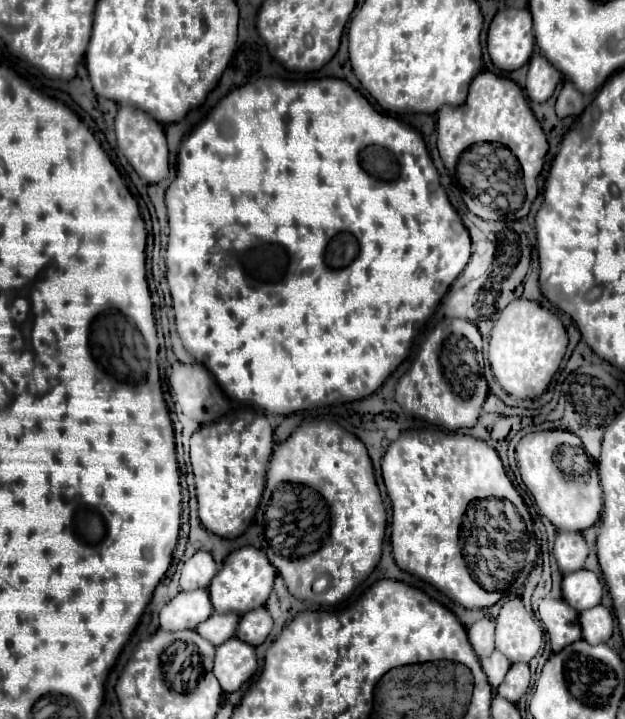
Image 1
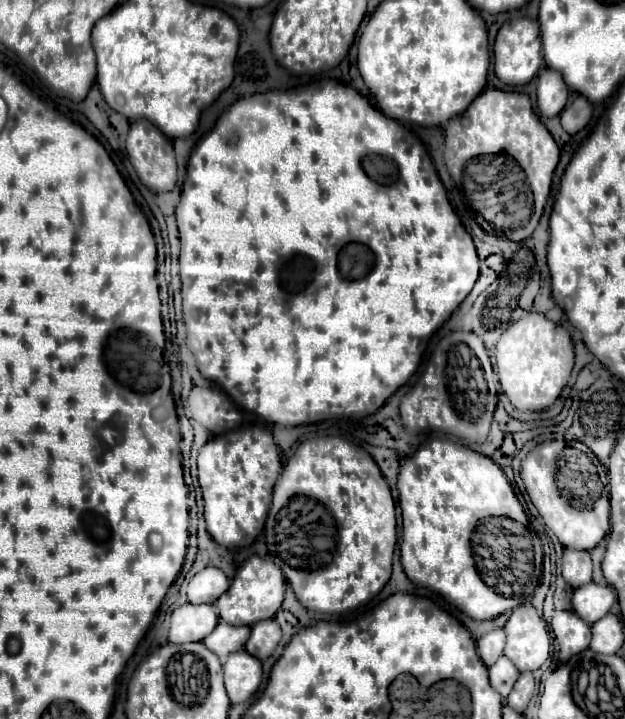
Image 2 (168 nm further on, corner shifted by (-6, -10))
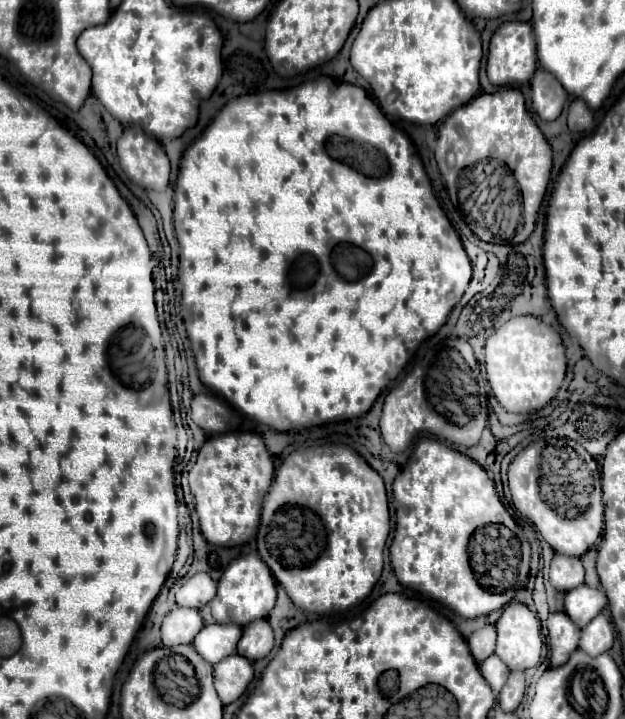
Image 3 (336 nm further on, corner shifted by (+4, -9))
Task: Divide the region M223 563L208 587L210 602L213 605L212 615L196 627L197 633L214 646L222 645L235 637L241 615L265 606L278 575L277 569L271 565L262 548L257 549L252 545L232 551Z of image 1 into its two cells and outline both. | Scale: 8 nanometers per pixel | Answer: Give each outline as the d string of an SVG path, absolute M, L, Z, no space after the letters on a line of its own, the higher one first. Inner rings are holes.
M252 545L240 547L240 549L232 551L223 563L220 571L215 574L208 587L213 612L232 612L241 616L244 613L248 613L248 611L265 606L278 574L277 569L271 565L268 556L266 556L262 548L257 549L252 547Z
M215 613L198 624L196 631L212 645L222 645L228 639L235 637L239 625L240 615L238 613Z

